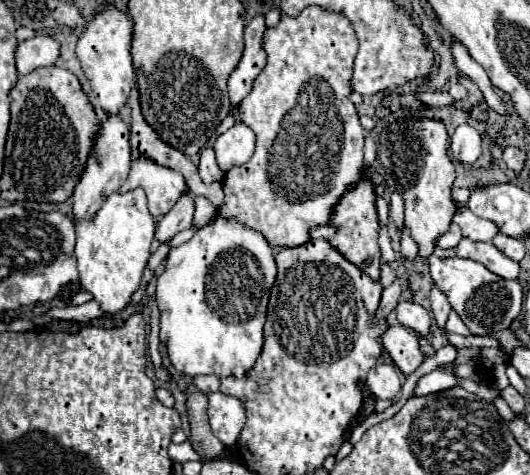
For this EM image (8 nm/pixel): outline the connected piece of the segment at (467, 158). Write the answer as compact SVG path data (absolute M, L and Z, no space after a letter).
M459 125L451 135L451 153L457 161L473 165L481 157L481 135L471 125Z

